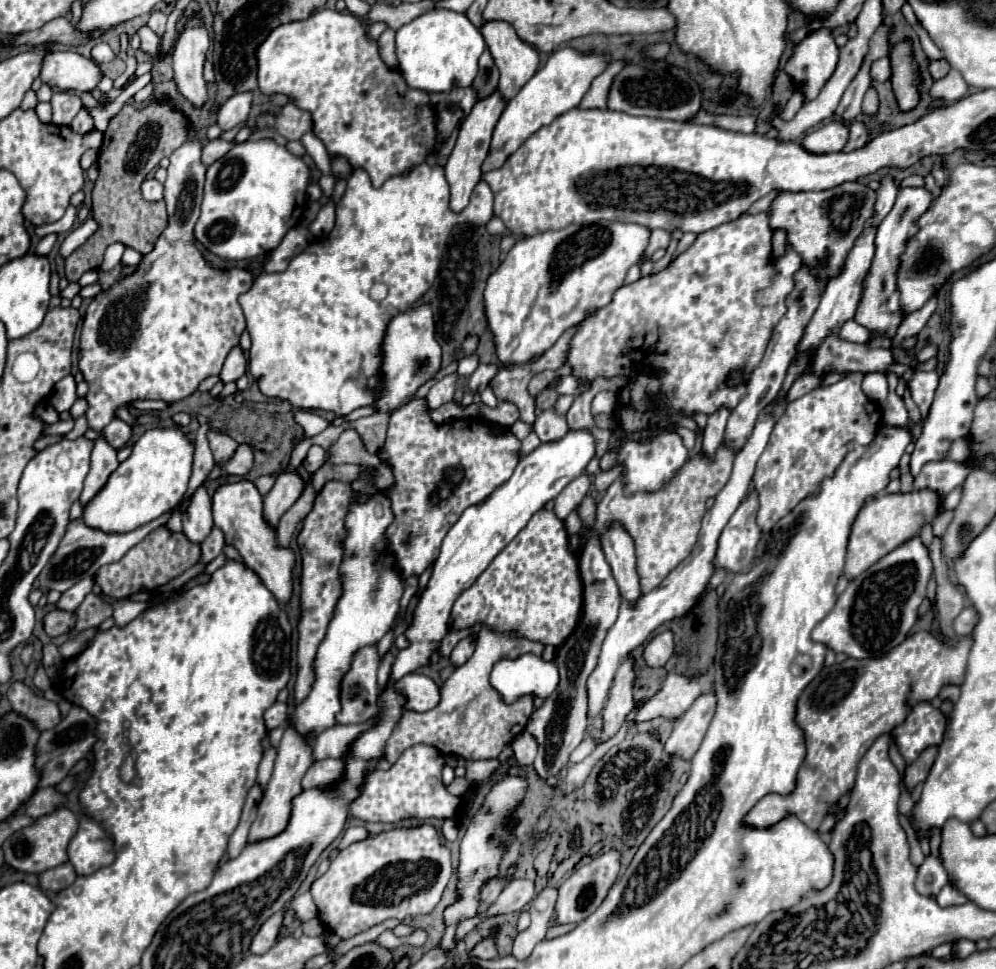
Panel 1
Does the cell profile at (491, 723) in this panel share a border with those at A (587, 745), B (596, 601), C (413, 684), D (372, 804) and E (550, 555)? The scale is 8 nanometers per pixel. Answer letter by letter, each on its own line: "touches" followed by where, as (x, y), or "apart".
A: apart
B: touches (529, 718)
C: touches (430, 708)
D: touches (418, 744)
E: touches (515, 635)

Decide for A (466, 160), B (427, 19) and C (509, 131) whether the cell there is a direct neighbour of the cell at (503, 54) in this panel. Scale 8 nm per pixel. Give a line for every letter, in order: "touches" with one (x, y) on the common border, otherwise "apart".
A: touches (501, 94)
B: touches (483, 37)
C: touches (526, 82)

